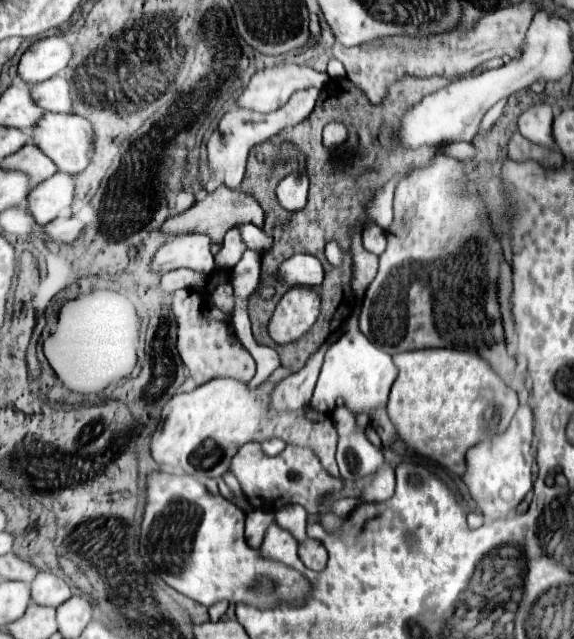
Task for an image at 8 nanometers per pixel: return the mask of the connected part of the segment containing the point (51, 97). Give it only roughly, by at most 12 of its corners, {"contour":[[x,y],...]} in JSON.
{"contour":[[64,77],[30,85],[38,107],[72,111],[70,83]]}

